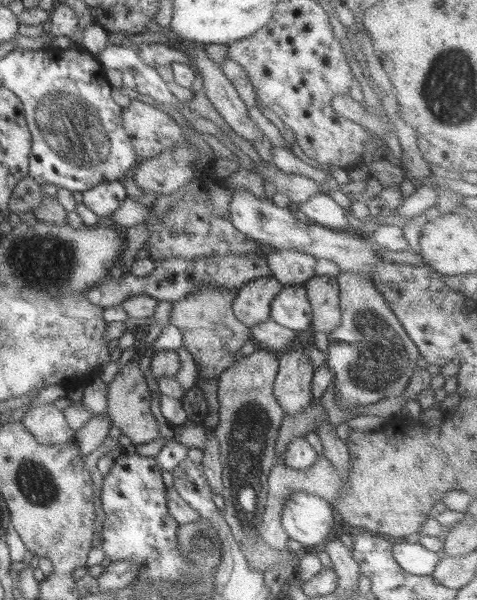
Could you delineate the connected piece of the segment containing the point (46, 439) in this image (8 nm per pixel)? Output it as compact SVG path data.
M53 402L32 405L21 422L41 445L57 445L75 439L74 429L67 425L64 413Z

